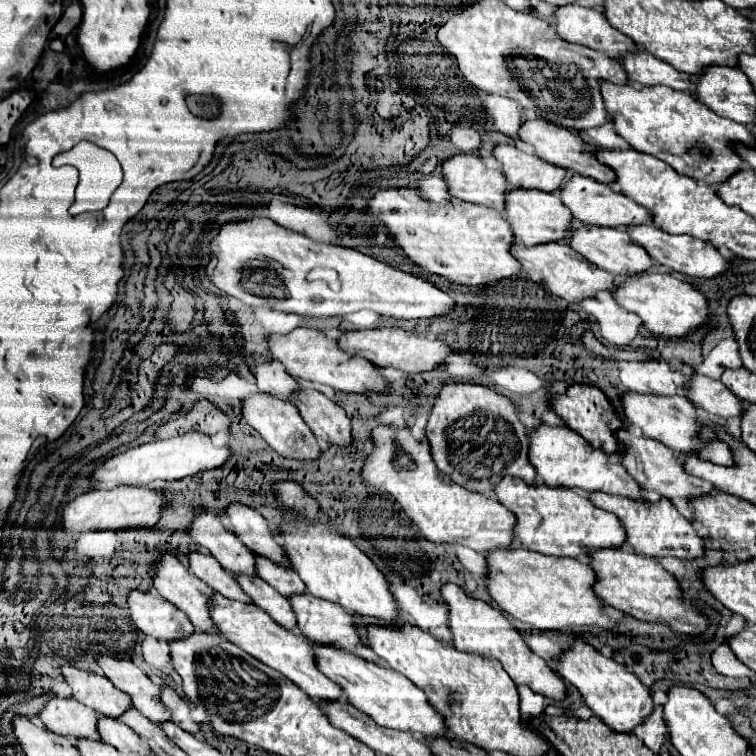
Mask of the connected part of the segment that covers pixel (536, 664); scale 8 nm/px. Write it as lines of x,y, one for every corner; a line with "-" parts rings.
445,584
441,588
441,596
445,598
449,606
449,626
451,626
457,650
497,658
503,664
503,670
511,676
511,680
517,686
529,686
533,692
547,696
549,700
555,700
555,702
565,698
567,694
565,680
559,674
555,674
555,670
543,658
539,658
537,654
529,650
529,646
525,644
521,636
521,630
517,630
517,626
511,624
499,610
495,610
493,606
481,600
469,598
455,584

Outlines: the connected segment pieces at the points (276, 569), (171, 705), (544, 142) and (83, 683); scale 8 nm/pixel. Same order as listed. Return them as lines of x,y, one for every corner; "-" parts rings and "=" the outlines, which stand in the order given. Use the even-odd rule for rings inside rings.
255,556
255,558
257,558
259,578
269,582
279,594
283,594
285,598
305,594
305,584
295,570
277,566
275,562
269,562
267,558
261,558
261,556
=
165,686
165,688
163,688
163,694
161,694
161,700
163,700
163,704
171,710
173,722
175,722
179,728
183,728
185,732
193,734
197,740
205,740
205,738
203,738
203,732
201,732
201,726
199,726
199,724
191,718
191,714
189,714
187,702
185,702
173,688
=
529,120
529,122
525,122
525,124
521,126
519,138
521,138
525,144
533,146
533,150
535,150
535,154
537,154
539,158
543,158
543,160
547,160
547,162
553,162
553,164
557,164
557,166
565,166
565,170
569,170
569,172
573,172
573,174
587,176
587,178
593,178
593,180
605,182
605,184
615,182
615,172
613,172
609,166
605,166
603,162
599,162
597,156
587,150
585,142
583,142
577,134
573,134
571,130
567,130
567,128
561,128
561,126
557,126
557,124
545,122
545,120
=
65,666
63,676
67,684
73,688
75,698
81,704
99,712
101,716
121,718
121,714
133,706
131,698
121,690
117,690
113,682
109,682
105,676
89,674
73,666

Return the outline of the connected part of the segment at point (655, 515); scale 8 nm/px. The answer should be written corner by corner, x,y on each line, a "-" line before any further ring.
591,492
589,500
597,508
613,512
623,522
623,526
627,530
627,544
637,554
655,556
655,558
673,556
673,558
681,558
681,560
693,560
693,558
699,558
705,554
705,544
697,536
691,522
687,522
667,498
661,498
659,502
633,502
631,498

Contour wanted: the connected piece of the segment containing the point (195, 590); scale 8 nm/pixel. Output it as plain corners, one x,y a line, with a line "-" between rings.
163,554
161,560
153,566
155,572
155,580
153,580
153,588
173,606
177,606
179,610
183,610
187,614
187,618
193,622
197,632
217,632
217,626
213,624
211,616
209,616
209,608
211,608
211,598
213,598
213,588
209,588
205,582
201,582
181,560
177,560
173,554

